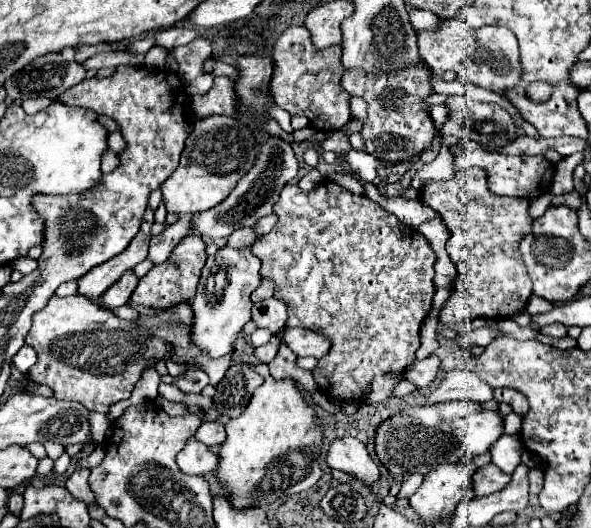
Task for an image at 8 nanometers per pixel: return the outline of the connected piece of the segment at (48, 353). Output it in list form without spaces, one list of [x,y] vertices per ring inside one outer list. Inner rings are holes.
[[[79,294],[67,298],[53,296],[43,310],[33,314],[31,330],[25,336],[25,344],[37,352],[37,362],[27,376],[37,384],[49,386],[57,400],[75,400],[93,412],[107,414],[109,404],[131,396],[145,362],[151,358],[157,362],[165,360],[169,350],[165,342],[175,346],[175,362],[177,358],[201,358],[189,346],[191,316],[193,312],[185,304],[165,314],[155,312],[153,318],[141,316],[139,324],[131,324]]]

